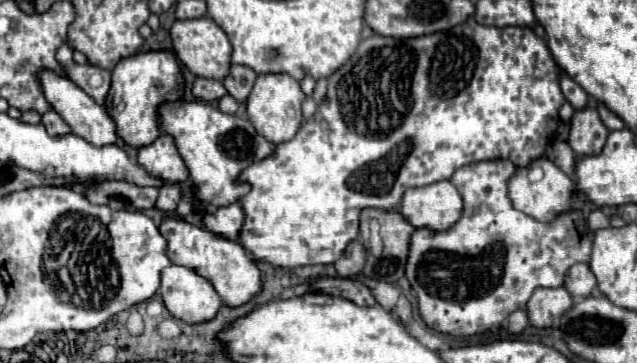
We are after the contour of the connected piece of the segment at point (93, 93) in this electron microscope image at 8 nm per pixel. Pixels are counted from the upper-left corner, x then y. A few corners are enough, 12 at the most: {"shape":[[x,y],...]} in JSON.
{"shape":[[63,43],[57,61],[67,77],[99,105],[111,87],[111,71],[77,65]]}

